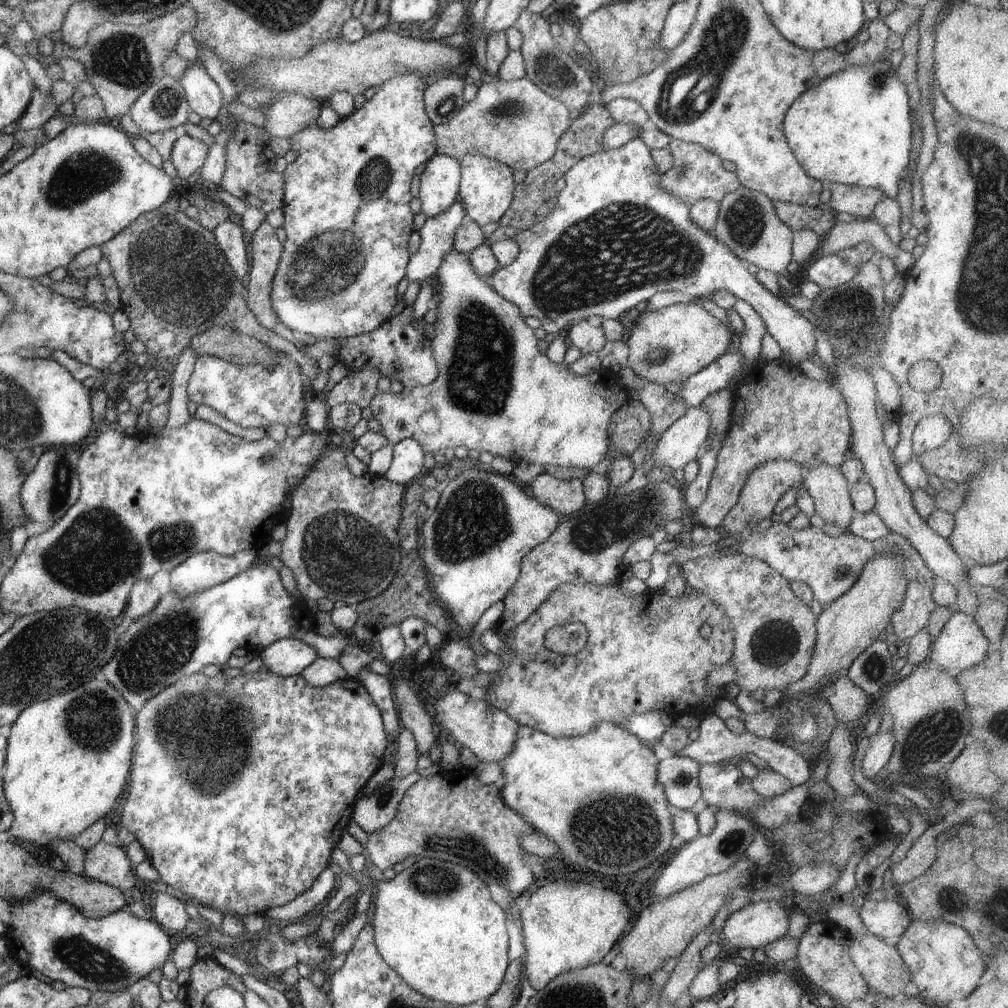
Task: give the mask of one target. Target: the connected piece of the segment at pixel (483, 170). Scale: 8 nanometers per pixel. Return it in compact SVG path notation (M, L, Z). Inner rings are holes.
M468 154L460 162L461 181L458 199L463 202L466 221L477 222L481 227L490 222L499 222L510 208L514 196L513 168L479 154Z

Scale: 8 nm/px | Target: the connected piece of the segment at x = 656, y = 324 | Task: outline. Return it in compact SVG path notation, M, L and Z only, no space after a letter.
M691 301L675 303L654 311L642 311L642 315L631 330L627 341L629 348L627 366L639 377L651 383L659 385L666 385L668 382L683 383L688 380L689 376L700 372L706 365L726 352L732 332L733 330L728 324L723 324L718 318Z

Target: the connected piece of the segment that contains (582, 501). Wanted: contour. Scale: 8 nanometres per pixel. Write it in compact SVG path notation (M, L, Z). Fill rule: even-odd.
M540 473L532 481L532 487L534 498L557 512L563 519L590 506L582 478L558 480L548 473Z

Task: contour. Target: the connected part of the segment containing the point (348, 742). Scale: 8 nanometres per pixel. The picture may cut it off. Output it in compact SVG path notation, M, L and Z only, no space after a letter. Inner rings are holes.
M268 670L255 673L242 673L234 678L225 676L223 672L213 678L203 673L188 675L173 685L166 687L156 696L153 696L139 710L136 715L136 728L140 728L140 736L136 736L136 764L132 764L131 766L132 780L129 780L128 792L125 794L126 798L124 798L124 802L122 802L121 824L134 834L136 840L143 846L148 860L152 863L152 866L156 868L158 874L160 874L160 882L162 882L162 884L172 886L172 888L180 890L180 892L187 894L191 898L196 898L196 900L204 903L203 906L216 909L223 914L232 911L242 918L247 914L254 913L264 915L265 912L272 907L282 906L312 888L319 874L331 863L330 854L337 850L336 846L342 834L347 831L348 824L350 824L353 818L354 802L356 802L358 794L360 794L366 786L370 777L380 768L382 757L384 756L384 752L386 752L386 744L388 744L388 740L386 739L388 736L384 731L384 725L382 723L382 714L378 707L376 707L370 694L365 690L365 686L357 678L346 678L323 687L313 687L306 682L306 679L302 675L281 677Z

